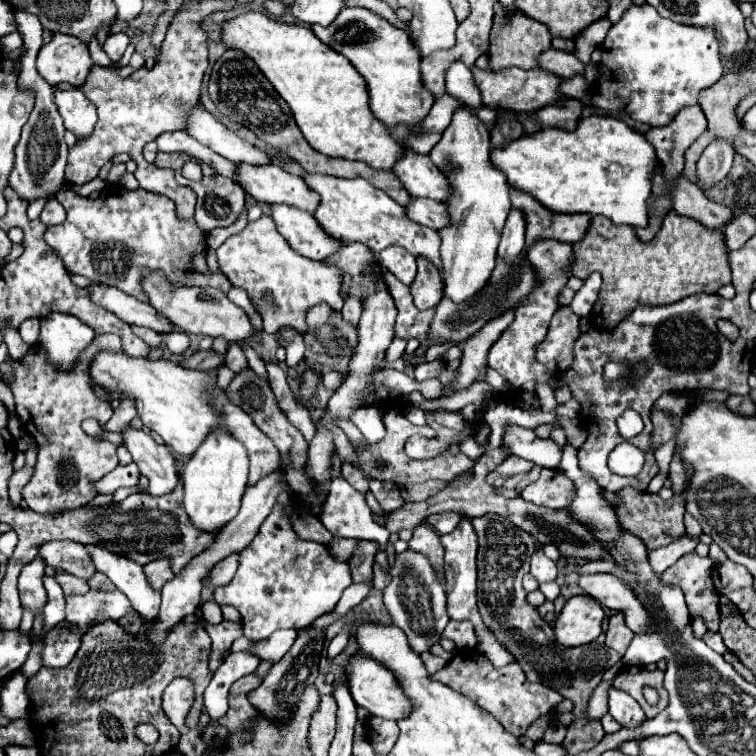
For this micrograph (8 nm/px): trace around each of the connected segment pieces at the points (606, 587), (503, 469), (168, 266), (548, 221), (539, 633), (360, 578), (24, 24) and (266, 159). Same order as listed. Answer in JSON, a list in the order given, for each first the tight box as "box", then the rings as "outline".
[{"box":[578,573,648,633],"outline":[[[594,573],[594,575],[580,575],[578,585],[582,587],[584,595],[596,599],[610,611],[620,611],[626,617],[626,625],[640,633],[648,629],[648,613],[640,605],[638,597],[612,573]]]},{"box":[486,455,534,483],"outline":[[[512,455],[486,477],[488,483],[492,483],[496,477],[512,476],[519,473],[527,473],[534,467],[534,463]]]},{"box":[44,185,232,303],"outline":[[[112,185],[112,189],[106,189],[98,199],[86,199],[72,191],[66,191],[66,193],[58,193],[58,201],[64,205],[68,217],[64,223],[48,227],[48,231],[44,233],[44,241],[58,253],[58,257],[64,261],[70,273],[84,275],[92,281],[116,287],[124,291],[126,295],[132,295],[144,303],[150,303],[150,301],[142,289],[142,279],[154,271],[164,271],[166,279],[172,285],[188,285],[188,287],[214,285],[214,287],[220,287],[224,293],[232,287],[232,283],[228,281],[224,273],[214,273],[208,269],[206,235],[198,229],[196,221],[180,219],[176,215],[176,203],[166,195],[150,193],[144,189],[130,191],[122,185]]]},{"box":[510,187,592,245],"outline":[[[510,187],[510,201],[512,207],[524,209],[524,213],[528,213],[526,245],[536,241],[536,237],[548,237],[566,243],[582,241],[592,221],[592,217],[586,213],[554,213],[540,205],[540,201],[536,201],[532,195],[514,187]]]},{"box":[472,517,622,755],"outline":[[[476,517],[472,519],[478,535],[478,601],[484,625],[494,637],[508,649],[526,671],[532,683],[544,683],[562,693],[562,697],[574,701],[574,723],[568,727],[564,747],[570,755],[592,749],[602,737],[604,729],[600,721],[586,719],[586,703],[600,683],[602,675],[622,661],[622,657],[602,643],[588,643],[580,649],[560,649],[554,641],[552,627],[540,617],[538,607],[530,605],[522,587],[524,575],[530,571],[530,557],[534,553],[534,539],[524,529],[504,521],[504,517]]]},{"box":[348,541,380,583],"outline":[[[360,541],[352,557],[348,559],[352,581],[354,583],[366,583],[372,581],[372,565],[374,565],[374,555],[380,551],[376,541]]]},{"box":[10,11,68,201],"outline":[[[16,11],[16,21],[18,21],[18,29],[20,35],[24,39],[24,55],[20,57],[20,87],[28,87],[34,91],[36,103],[34,109],[26,121],[26,125],[22,127],[22,137],[14,149],[16,159],[14,159],[14,167],[10,173],[10,187],[16,189],[24,199],[34,201],[44,193],[56,191],[62,183],[64,183],[64,167],[66,167],[66,157],[68,157],[68,145],[64,141],[64,125],[62,125],[62,117],[58,113],[58,107],[52,99],[52,85],[46,83],[40,73],[36,71],[36,53],[42,47],[42,25],[40,21],[26,11]]]},{"box":[188,109,274,165],"outline":[[[194,109],[188,119],[188,135],[210,147],[214,153],[226,157],[232,163],[248,163],[248,165],[270,165],[274,157],[252,145],[246,139],[240,139],[234,131],[224,127],[214,115],[204,109]]]}]

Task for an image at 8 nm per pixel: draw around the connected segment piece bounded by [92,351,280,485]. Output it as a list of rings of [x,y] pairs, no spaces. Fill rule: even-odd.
[[[102,351],[92,365],[92,379],[110,389],[114,395],[122,393],[124,397],[134,399],[142,423],[158,433],[164,443],[182,457],[192,457],[200,443],[212,433],[218,425],[224,425],[230,435],[234,435],[248,451],[250,457],[250,479],[248,485],[256,485],[262,477],[280,471],[280,453],[276,445],[252,423],[250,415],[234,405],[224,389],[216,385],[216,377],[210,373],[198,373],[184,369],[172,361],[150,361],[146,357],[132,359],[126,353],[108,353]]]

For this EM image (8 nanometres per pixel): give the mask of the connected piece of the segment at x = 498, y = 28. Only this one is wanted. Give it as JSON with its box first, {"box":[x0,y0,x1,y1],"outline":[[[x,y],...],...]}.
{"box":[490,1,552,71],"outline":[[[496,1],[494,27],[490,33],[490,69],[492,71],[502,71],[506,67],[520,67],[520,69],[538,67],[538,55],[550,47],[550,41],[552,41],[552,35],[544,23],[526,17],[516,7],[510,7],[510,11],[506,11],[500,5],[500,1]]]}

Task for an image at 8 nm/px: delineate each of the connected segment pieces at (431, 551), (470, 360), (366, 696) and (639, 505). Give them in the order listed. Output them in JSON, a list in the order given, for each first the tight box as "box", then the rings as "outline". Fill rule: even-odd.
[{"box":[408,525,444,581],"outline":[[[418,525],[418,527],[414,529],[414,535],[412,535],[412,539],[408,541],[408,545],[410,545],[410,549],[416,549],[416,551],[424,553],[426,557],[430,557],[434,569],[438,571],[440,581],[444,581],[444,573],[442,573],[444,561],[442,561],[442,545],[440,545],[440,537],[438,537],[434,531],[430,531],[428,527]]]},{"box":[446,311,514,395],"outline":[[[514,311],[504,315],[504,317],[496,317],[496,321],[484,325],[484,329],[480,329],[474,337],[470,337],[468,341],[464,341],[460,347],[464,351],[462,363],[458,367],[458,377],[454,381],[454,387],[446,387],[446,395],[452,395],[458,389],[466,389],[474,383],[476,373],[480,373],[480,369],[486,365],[486,357],[488,357],[488,349],[490,345],[500,337],[500,333],[512,323]]]},{"box":[344,653,412,721],"outline":[[[360,653],[352,655],[348,665],[344,667],[348,681],[350,681],[350,693],[356,701],[356,705],[368,709],[372,715],[382,717],[382,719],[392,719],[392,721],[400,721],[404,717],[408,717],[412,713],[412,701],[404,695],[398,679],[394,677],[394,673],[390,673],[388,669],[384,669],[380,663],[376,663],[370,657],[364,657]]]},{"box":[616,487,686,550],"outline":[[[624,487],[622,491],[618,491],[618,495],[622,499],[622,505],[616,507],[620,523],[624,525],[624,529],[630,529],[630,533],[636,533],[638,537],[642,537],[642,541],[648,545],[649,550],[672,543],[676,537],[680,537],[680,533],[686,531],[684,529],[686,495],[662,501],[658,495],[652,495],[646,491],[636,491],[632,487]]]}]

